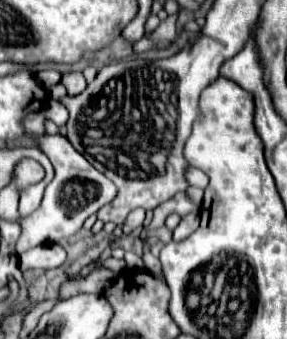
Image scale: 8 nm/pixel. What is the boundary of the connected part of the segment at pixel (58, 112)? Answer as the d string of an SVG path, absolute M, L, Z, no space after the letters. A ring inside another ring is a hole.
M54 100L46 102L44 114L48 116L48 120L52 120L54 124L58 124L60 128L64 128L66 122L68 122L68 110L60 102L54 102Z

